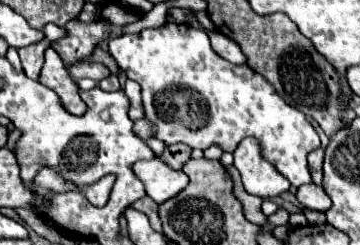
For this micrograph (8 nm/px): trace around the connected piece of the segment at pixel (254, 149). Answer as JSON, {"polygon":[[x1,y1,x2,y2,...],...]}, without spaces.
{"polygon":[[252,137,238,143,234,151,234,165,242,175,244,189,262,199,276,197,290,187,288,179,284,179,284,175,280,175,276,167,260,155,260,145]]}

